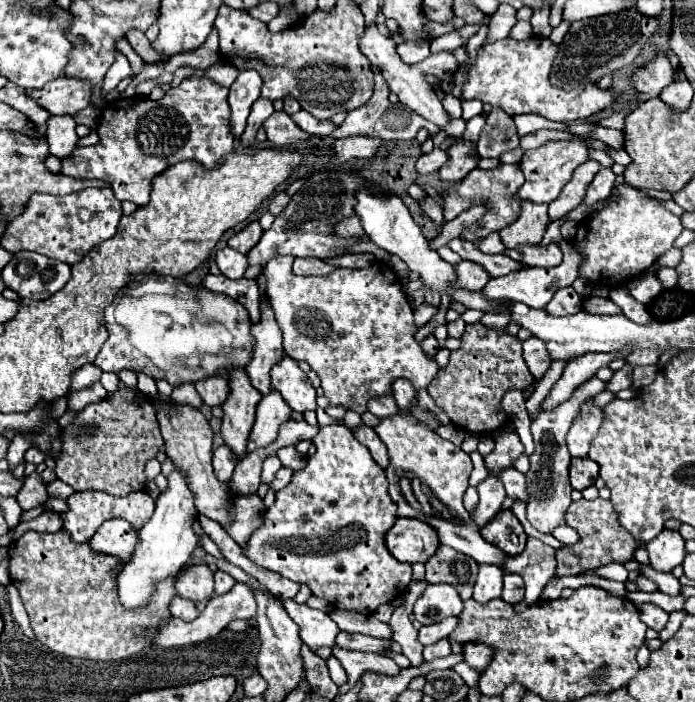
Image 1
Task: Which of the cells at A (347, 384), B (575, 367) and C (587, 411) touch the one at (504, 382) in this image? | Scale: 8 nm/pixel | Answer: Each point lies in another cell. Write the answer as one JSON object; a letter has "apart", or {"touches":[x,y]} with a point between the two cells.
{"A":{"touches":[434,378]},"B":"apart","C":"apart"}

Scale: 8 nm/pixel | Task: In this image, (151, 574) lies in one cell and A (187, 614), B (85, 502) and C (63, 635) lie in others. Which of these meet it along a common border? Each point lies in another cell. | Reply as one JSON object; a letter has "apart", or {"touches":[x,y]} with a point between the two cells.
{"A":"apart","B":{"touches":[150,516]},"C":{"touches":[148,598]}}

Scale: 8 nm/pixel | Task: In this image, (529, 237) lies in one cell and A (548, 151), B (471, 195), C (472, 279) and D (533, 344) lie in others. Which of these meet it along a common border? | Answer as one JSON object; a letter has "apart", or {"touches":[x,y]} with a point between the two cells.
{"A":{"touches":[535,202]},"B":{"touches":[514,220]},"C":"apart","D":"apart"}

